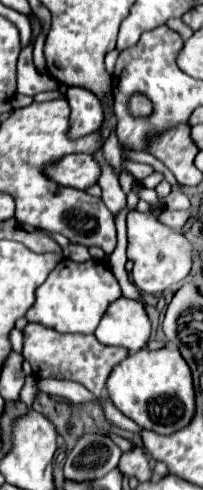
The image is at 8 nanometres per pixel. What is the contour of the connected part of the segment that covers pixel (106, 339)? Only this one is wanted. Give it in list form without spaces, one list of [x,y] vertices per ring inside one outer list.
[[[120,296],[108,306],[94,334],[106,346],[124,346],[130,352],[138,352],[148,342],[150,320],[138,300]]]

